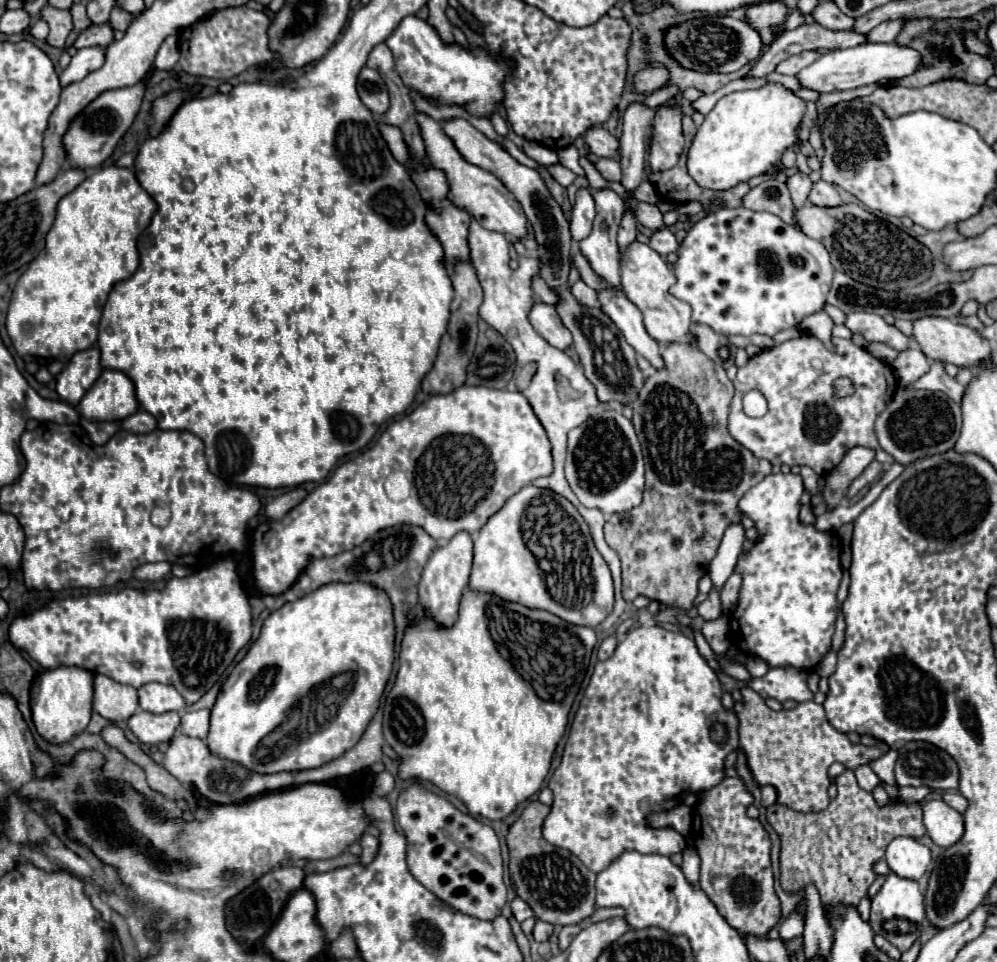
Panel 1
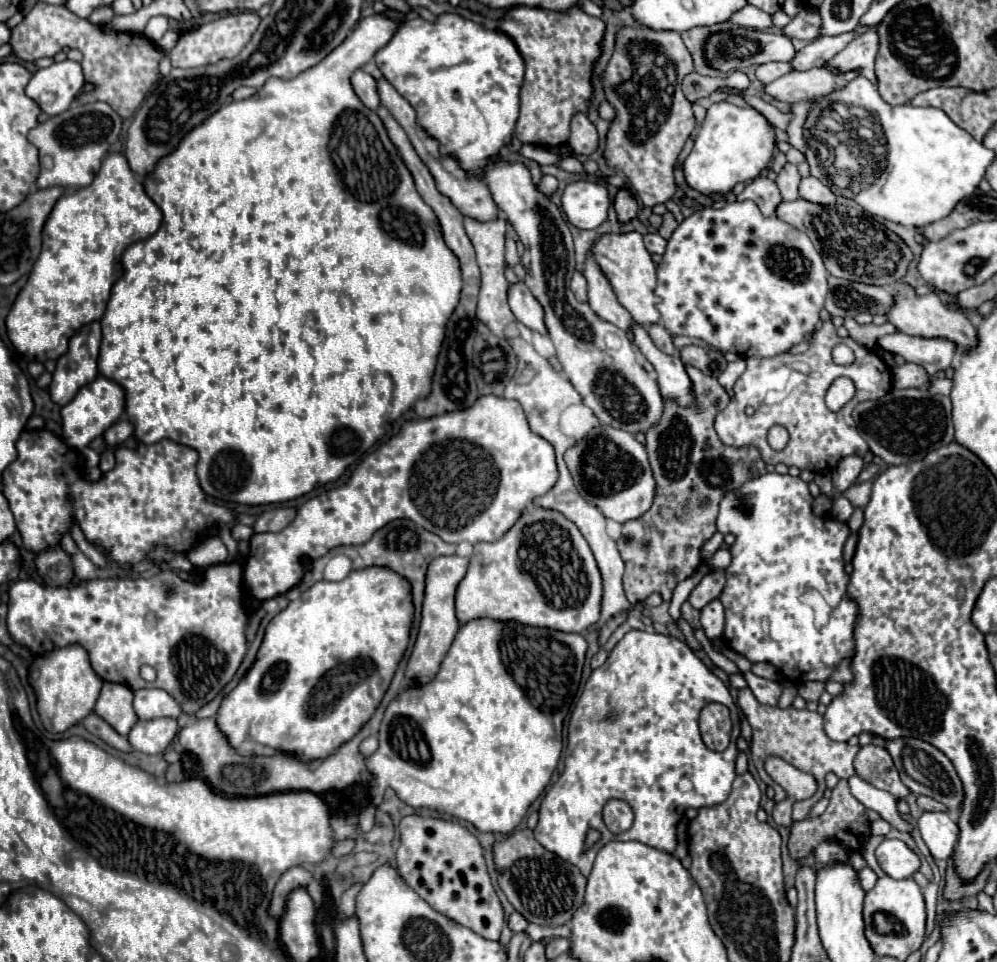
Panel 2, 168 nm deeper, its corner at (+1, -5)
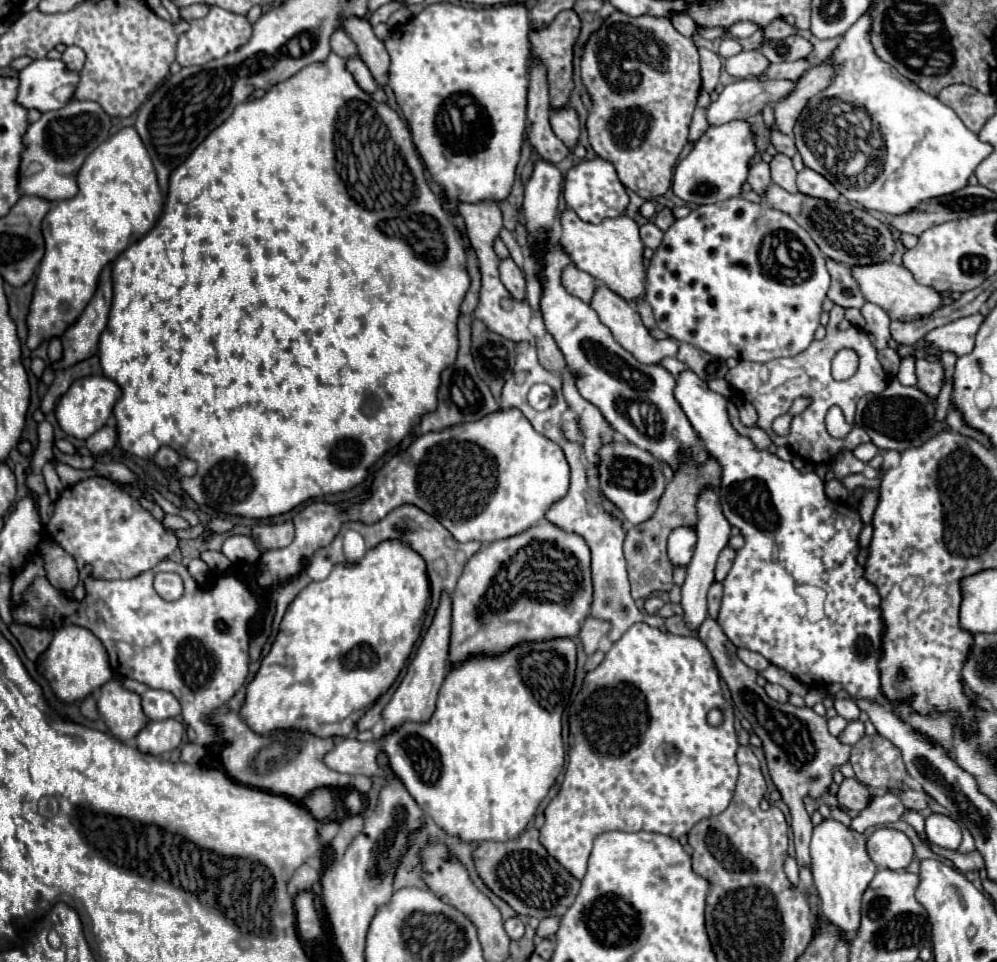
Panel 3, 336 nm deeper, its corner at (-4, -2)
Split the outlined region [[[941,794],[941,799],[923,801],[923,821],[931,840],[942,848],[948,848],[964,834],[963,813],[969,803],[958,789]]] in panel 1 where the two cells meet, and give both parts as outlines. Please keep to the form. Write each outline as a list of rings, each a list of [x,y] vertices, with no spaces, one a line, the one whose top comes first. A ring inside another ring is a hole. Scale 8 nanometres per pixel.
[[[946,790],[941,793],[941,798],[947,805],[959,811],[959,813],[963,814],[966,812],[968,808],[968,800],[959,793],[959,790]]]
[[[943,799],[923,801],[923,821],[927,834],[936,845],[951,847],[964,834],[964,816]]]

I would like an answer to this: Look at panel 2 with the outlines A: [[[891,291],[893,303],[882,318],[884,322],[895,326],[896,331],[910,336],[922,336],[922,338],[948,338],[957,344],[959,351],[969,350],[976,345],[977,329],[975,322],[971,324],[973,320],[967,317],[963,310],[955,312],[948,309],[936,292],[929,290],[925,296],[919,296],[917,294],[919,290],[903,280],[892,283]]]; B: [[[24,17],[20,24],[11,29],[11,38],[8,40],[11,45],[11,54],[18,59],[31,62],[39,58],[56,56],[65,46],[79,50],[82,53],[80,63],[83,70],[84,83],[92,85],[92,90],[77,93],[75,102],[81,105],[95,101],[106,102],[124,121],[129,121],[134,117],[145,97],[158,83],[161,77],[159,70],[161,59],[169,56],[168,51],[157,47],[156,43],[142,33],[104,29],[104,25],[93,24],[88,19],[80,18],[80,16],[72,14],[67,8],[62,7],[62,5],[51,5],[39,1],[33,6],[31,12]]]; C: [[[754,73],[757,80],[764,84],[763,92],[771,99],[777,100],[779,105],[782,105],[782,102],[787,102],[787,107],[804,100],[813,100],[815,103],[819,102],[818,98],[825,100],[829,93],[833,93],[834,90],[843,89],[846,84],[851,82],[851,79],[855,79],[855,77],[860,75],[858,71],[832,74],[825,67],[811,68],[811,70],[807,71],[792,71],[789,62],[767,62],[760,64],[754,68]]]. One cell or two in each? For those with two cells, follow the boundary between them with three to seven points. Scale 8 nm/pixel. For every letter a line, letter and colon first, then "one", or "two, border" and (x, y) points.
A: one
B: one
C: two, border (791, 71), (777, 77), (764, 84)

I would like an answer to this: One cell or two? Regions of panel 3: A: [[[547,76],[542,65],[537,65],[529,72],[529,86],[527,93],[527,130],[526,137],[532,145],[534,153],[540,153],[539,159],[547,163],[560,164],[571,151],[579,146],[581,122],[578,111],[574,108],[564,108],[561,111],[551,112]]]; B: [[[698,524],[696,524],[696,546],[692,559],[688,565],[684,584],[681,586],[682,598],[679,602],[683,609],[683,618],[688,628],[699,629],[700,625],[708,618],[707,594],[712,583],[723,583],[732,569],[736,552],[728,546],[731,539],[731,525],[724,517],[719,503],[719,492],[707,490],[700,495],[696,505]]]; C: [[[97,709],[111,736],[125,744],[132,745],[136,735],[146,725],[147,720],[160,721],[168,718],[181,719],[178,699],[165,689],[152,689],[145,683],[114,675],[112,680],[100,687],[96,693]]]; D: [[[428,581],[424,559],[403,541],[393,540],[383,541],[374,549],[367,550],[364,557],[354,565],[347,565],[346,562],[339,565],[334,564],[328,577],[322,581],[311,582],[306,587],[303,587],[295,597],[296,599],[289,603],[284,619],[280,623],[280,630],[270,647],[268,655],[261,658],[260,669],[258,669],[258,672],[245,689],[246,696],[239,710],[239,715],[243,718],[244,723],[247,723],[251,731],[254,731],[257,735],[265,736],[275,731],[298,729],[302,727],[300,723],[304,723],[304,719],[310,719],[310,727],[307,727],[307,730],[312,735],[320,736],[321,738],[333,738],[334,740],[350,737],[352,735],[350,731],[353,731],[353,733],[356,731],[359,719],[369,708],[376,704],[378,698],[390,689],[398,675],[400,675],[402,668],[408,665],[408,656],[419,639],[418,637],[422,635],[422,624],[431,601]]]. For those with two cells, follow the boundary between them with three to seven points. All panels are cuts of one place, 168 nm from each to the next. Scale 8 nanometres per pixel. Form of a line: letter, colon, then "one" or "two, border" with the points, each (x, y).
A: two, border (551, 112), (549, 122), (553, 133), (571, 150)
B: two, border (727, 546), (719, 553), (715, 560), (713, 572), (713, 579), (715, 581)
C: two, border (114, 679), (139, 696), (141, 708), (147, 719)
D: one

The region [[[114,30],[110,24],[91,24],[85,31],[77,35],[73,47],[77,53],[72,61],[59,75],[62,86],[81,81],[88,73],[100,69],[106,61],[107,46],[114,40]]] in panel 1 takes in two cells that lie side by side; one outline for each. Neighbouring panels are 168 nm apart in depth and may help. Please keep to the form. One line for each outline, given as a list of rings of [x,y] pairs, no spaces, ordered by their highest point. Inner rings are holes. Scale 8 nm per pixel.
[[[91,24],[85,31],[77,35],[74,40],[73,47],[80,50],[85,47],[93,47],[93,45],[108,46],[114,40],[114,30],[110,24],[93,25]]]
[[[93,45],[77,50],[72,61],[59,75],[62,86],[81,81],[88,73],[100,69],[106,61],[107,46]]]

